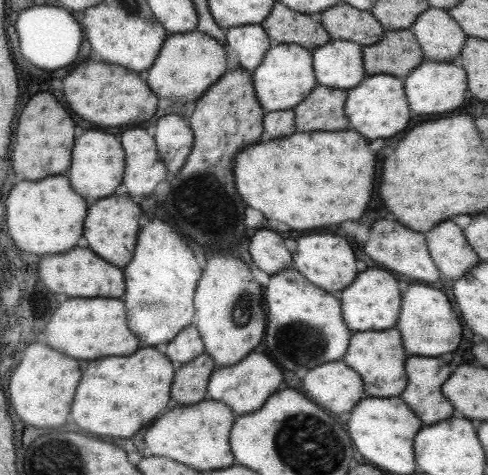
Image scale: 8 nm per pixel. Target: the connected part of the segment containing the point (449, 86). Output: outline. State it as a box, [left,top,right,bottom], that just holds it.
[404,59,467,115]

